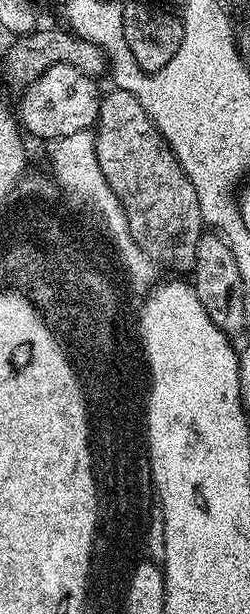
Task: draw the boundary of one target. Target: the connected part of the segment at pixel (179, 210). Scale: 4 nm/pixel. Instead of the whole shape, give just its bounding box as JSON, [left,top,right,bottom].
[94,88,206,275]

